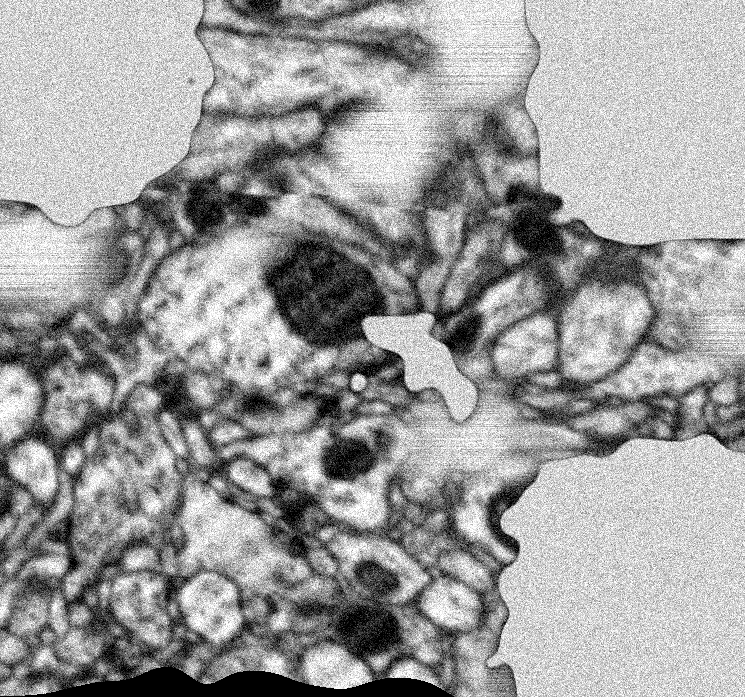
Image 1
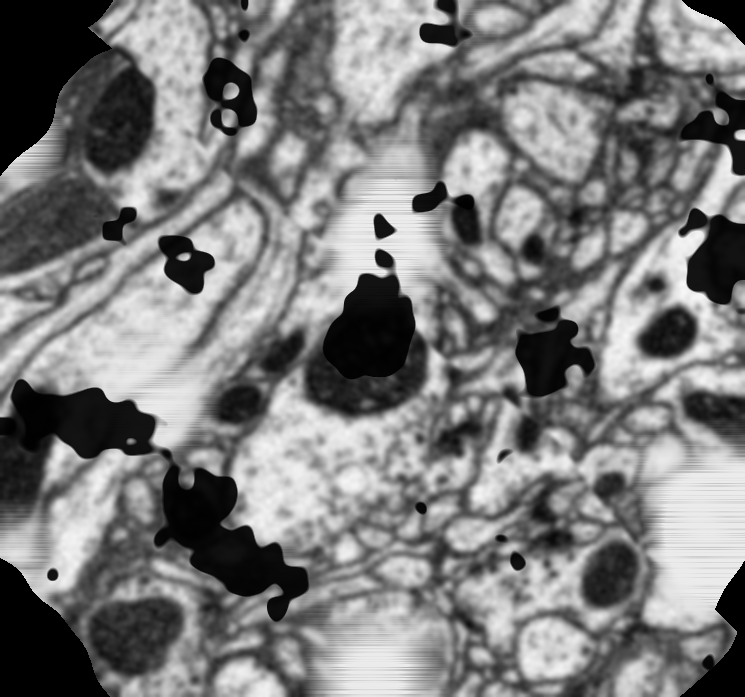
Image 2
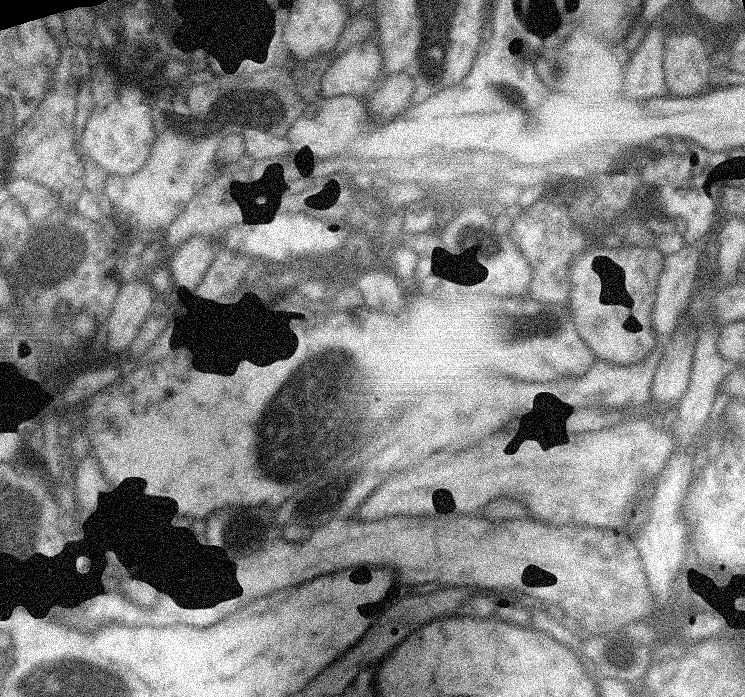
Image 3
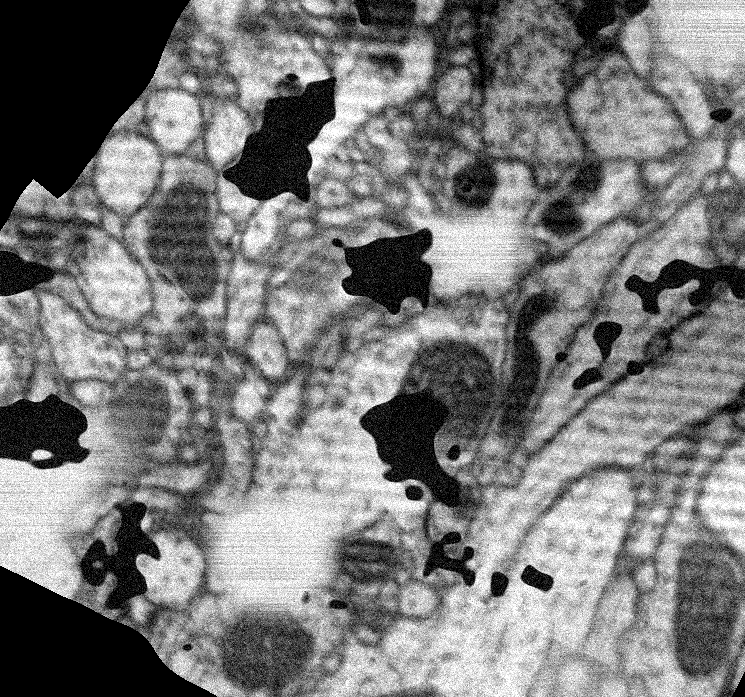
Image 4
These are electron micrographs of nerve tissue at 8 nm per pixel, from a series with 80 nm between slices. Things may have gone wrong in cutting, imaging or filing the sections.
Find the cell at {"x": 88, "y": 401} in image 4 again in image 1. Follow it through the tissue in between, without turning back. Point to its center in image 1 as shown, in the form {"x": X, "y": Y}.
{"x": 142, "y": 557}

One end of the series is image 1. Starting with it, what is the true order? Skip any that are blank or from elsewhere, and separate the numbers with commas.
1, 2, 3, 4

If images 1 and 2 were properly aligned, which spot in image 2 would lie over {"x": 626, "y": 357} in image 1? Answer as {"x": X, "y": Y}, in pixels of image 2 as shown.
{"x": 599, "y": 160}

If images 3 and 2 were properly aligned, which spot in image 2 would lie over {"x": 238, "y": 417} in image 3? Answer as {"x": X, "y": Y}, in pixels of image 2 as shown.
{"x": 339, "y": 442}

